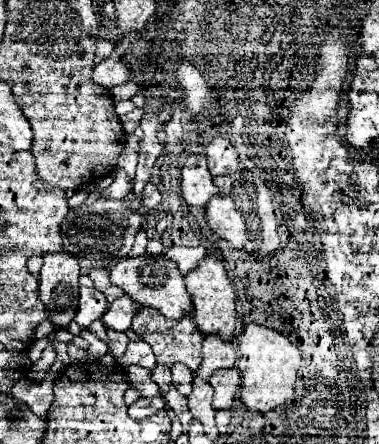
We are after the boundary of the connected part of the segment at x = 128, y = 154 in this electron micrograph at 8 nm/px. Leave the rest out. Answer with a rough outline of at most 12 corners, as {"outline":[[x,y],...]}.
{"outline":[[125,148],[119,156],[119,168],[135,174],[139,154]]}

